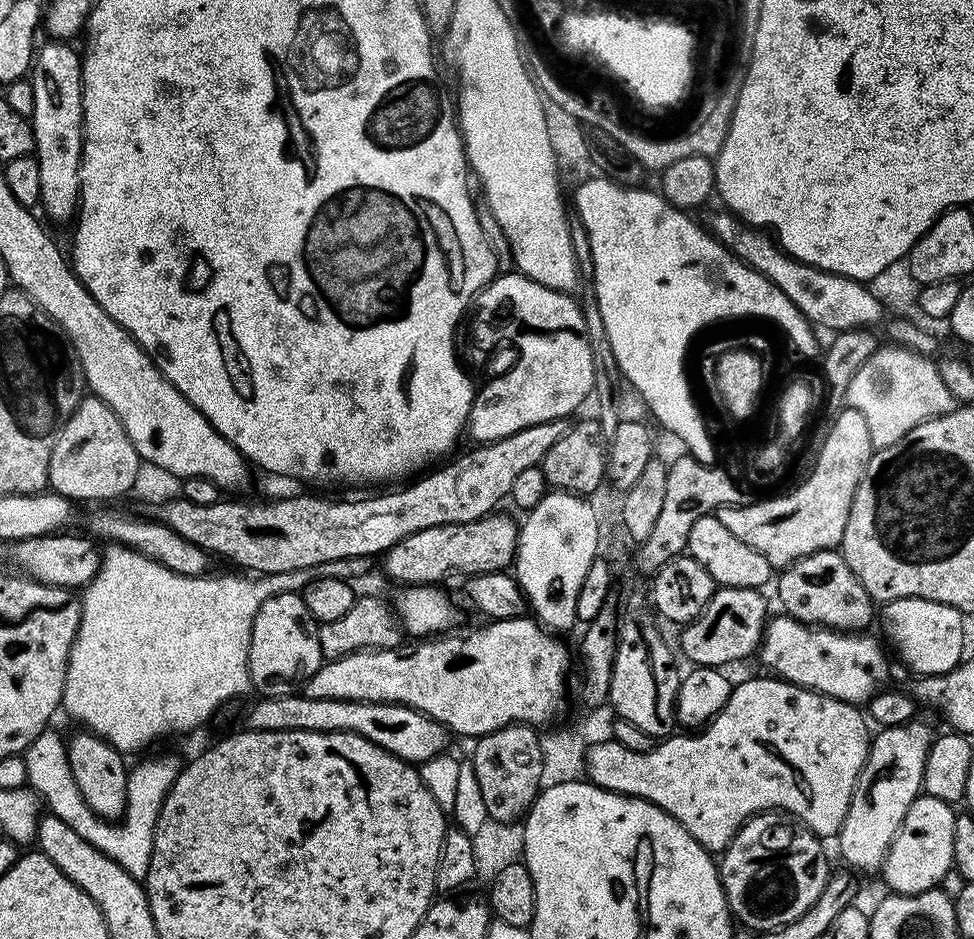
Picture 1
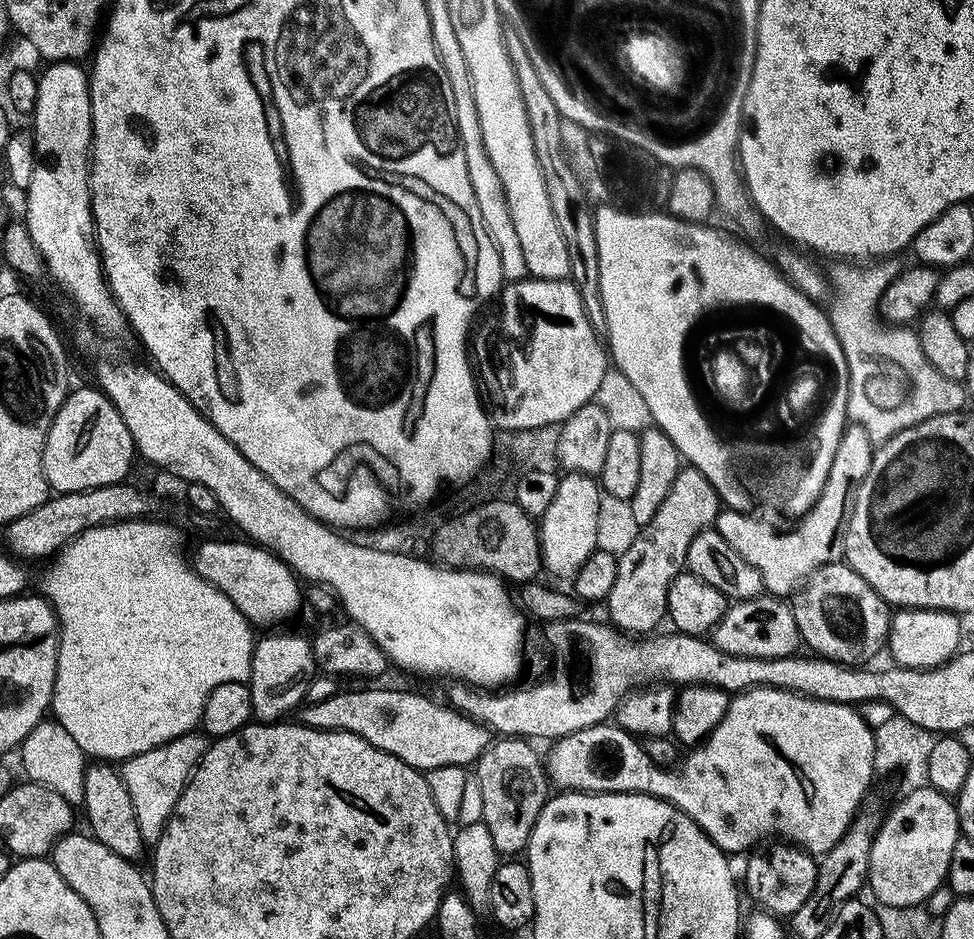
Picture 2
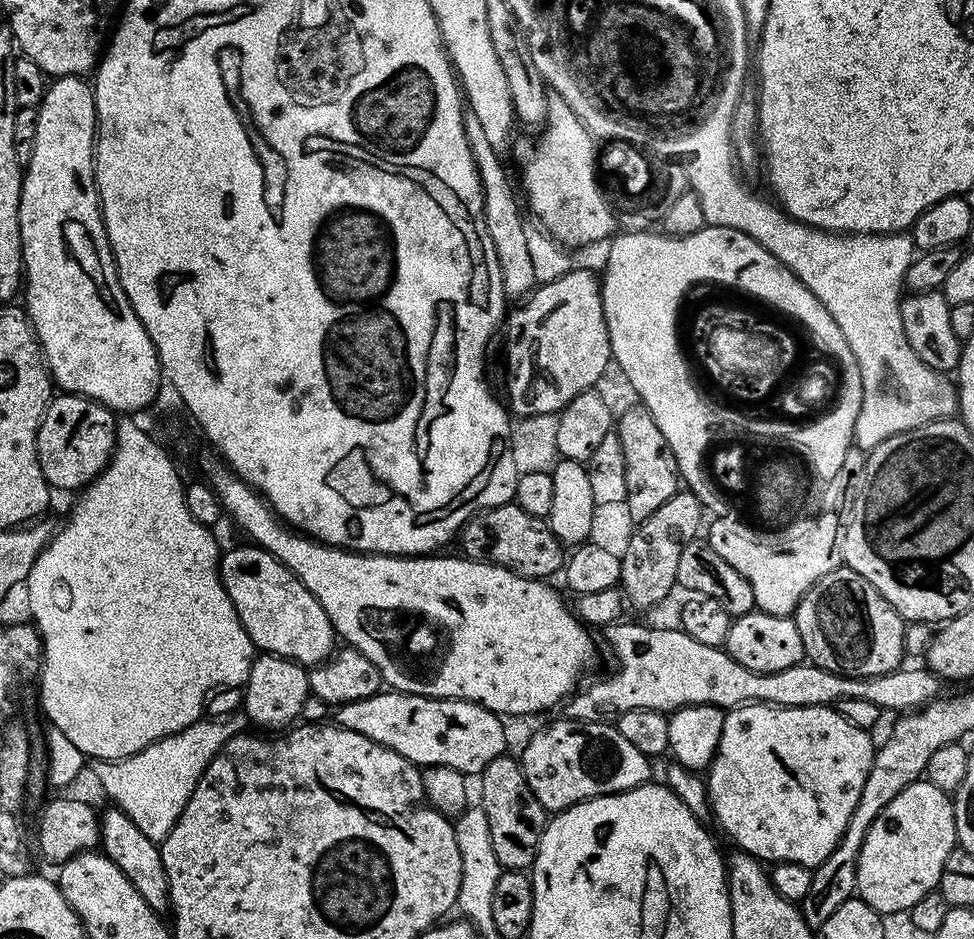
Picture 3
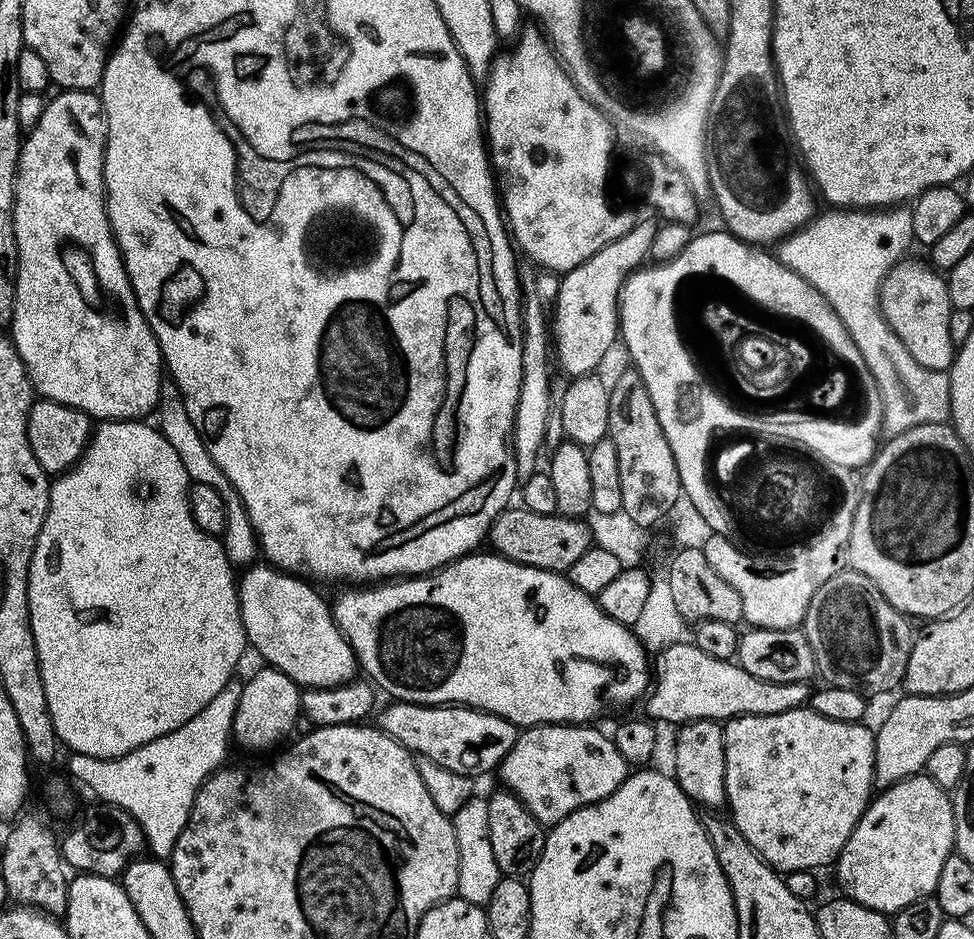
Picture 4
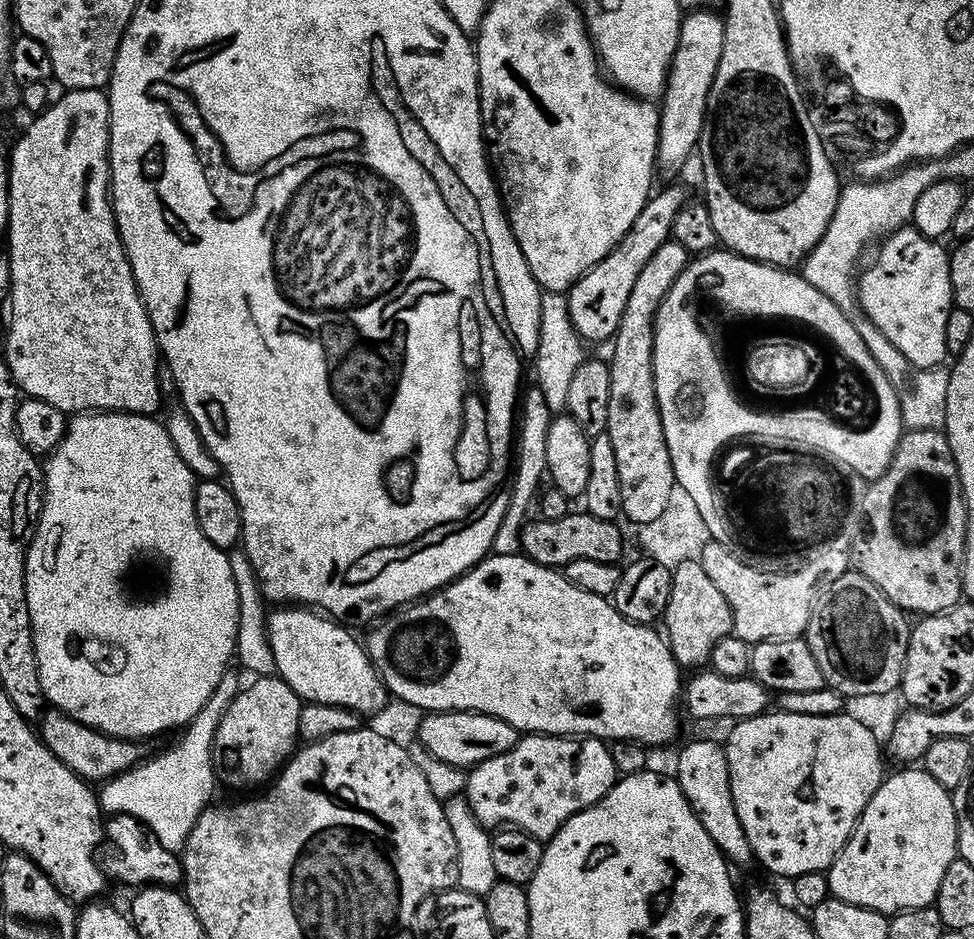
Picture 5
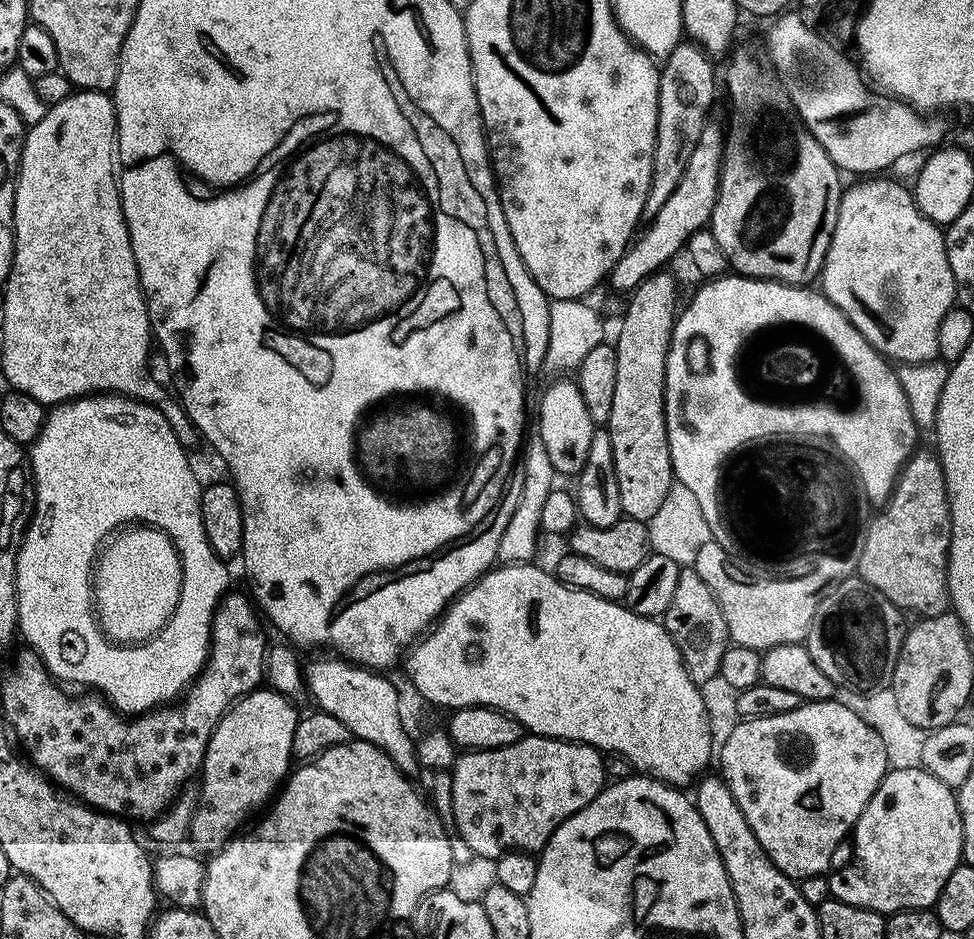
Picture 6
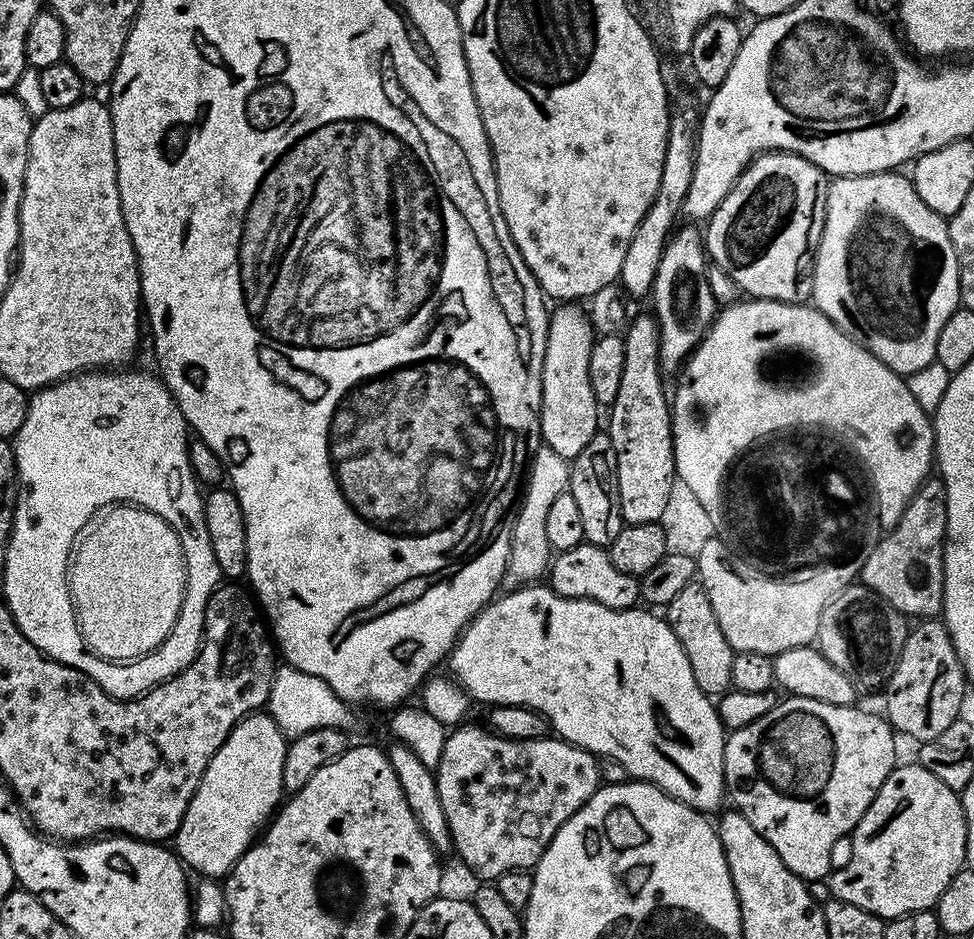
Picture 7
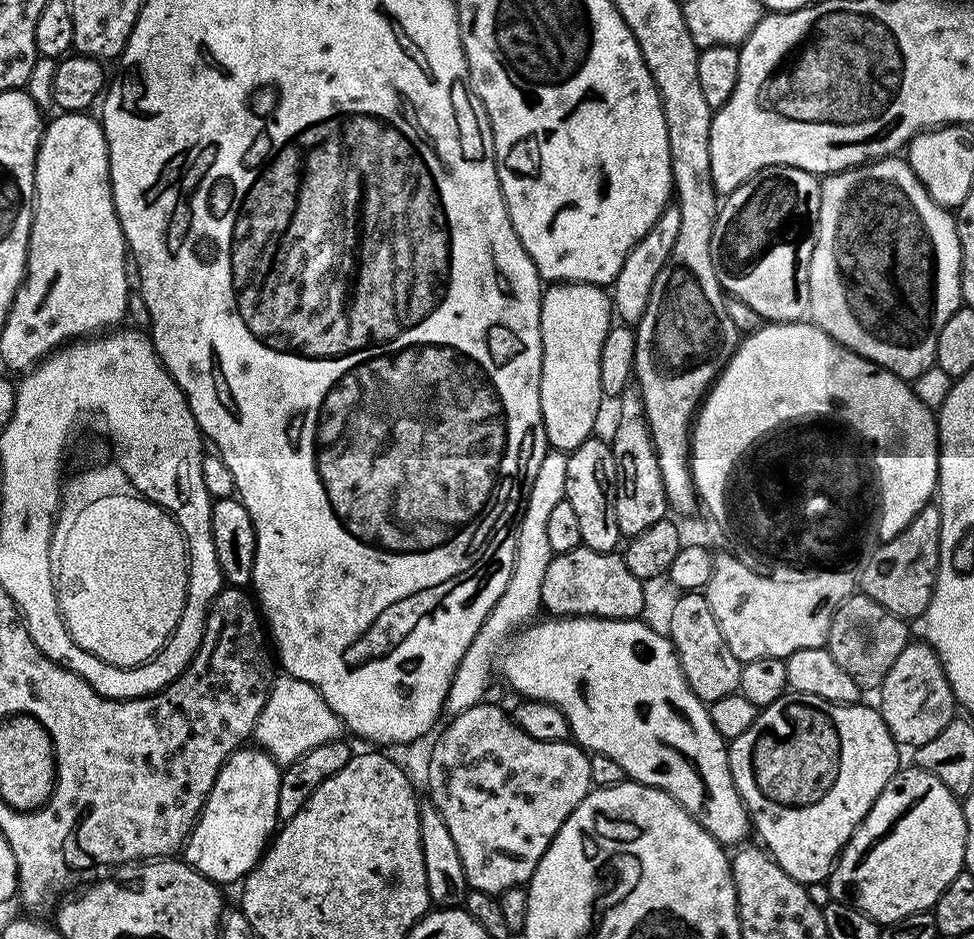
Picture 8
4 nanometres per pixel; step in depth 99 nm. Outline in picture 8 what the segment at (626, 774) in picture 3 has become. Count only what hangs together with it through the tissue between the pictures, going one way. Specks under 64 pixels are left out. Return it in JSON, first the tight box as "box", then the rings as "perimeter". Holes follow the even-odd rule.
{"box":[428,702,594,894],"perimeter":[[[481,702],[470,706],[470,710],[462,710],[462,714],[451,717],[444,729],[439,729],[440,737],[436,740],[436,745],[432,748],[432,757],[428,760],[428,792],[430,802],[442,814],[443,820],[446,821],[446,827],[450,829],[450,835],[454,838],[454,847],[458,849],[458,858],[462,858],[462,870],[466,870],[466,882],[471,890],[482,890],[499,894],[505,892],[508,888],[519,888],[527,885],[532,879],[534,870],[546,854],[550,842],[562,830],[566,818],[574,814],[574,810],[580,803],[587,798],[588,793],[593,791],[594,785],[590,778],[590,762],[588,761],[589,753],[581,748],[575,742],[568,740],[559,740],[558,742],[538,742],[538,738],[530,738],[530,734],[522,732],[517,724],[512,721],[511,715],[507,711],[503,712],[496,704]]]}

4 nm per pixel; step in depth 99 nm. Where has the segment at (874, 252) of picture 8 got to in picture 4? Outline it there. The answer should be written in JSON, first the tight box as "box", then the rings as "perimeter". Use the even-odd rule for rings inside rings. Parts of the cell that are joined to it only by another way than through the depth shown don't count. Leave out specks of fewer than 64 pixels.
{"box":[880,258,954,372],"perimeter":[[[905,258],[884,275],[880,287],[880,312],[886,322],[902,338],[902,346],[914,354],[914,362],[930,370],[948,372],[954,359],[954,330],[950,326],[952,303],[948,281],[931,263]]]}

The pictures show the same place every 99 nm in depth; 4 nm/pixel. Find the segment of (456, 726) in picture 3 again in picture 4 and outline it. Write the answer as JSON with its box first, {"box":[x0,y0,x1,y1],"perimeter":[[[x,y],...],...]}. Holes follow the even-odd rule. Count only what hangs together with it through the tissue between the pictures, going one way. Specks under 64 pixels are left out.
{"box":[378,702,518,778],"perimeter":[[[392,702],[389,705],[378,721],[381,732],[392,736],[409,752],[434,758],[438,766],[446,766],[446,770],[454,770],[463,776],[479,778],[483,772],[495,773],[506,754],[510,754],[518,735],[517,725],[478,708],[403,702]]]}

